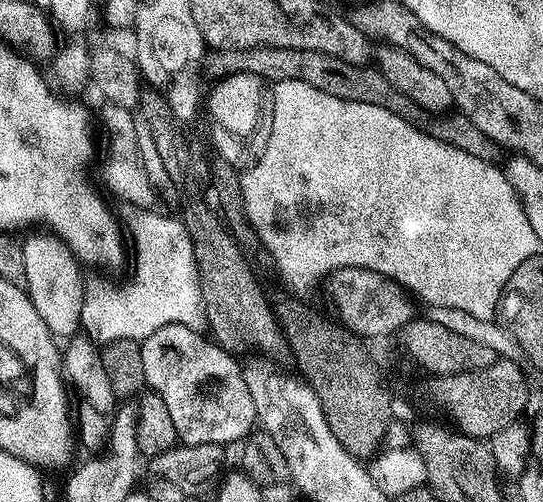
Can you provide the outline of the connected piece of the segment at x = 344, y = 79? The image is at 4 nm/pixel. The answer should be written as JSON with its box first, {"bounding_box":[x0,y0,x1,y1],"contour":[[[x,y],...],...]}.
{"bounding_box":[202,47,501,164],"contour":[[[246,47],[245,49],[211,49],[206,52],[202,74],[211,81],[224,79],[226,75],[237,73],[253,73],[274,85],[281,81],[305,81],[305,85],[313,85],[313,89],[321,89],[321,93],[329,93],[329,97],[344,99],[347,103],[364,103],[377,105],[381,109],[389,109],[401,121],[409,121],[419,131],[440,139],[443,143],[453,145],[473,157],[481,157],[481,161],[498,164],[501,147],[494,143],[485,133],[477,129],[469,117],[453,113],[439,113],[434,119],[432,112],[426,107],[417,105],[401,93],[401,89],[393,89],[389,81],[379,72],[378,66],[349,65],[349,61],[341,61],[341,57],[329,57],[329,53],[317,53],[317,49],[281,49],[280,47]]]}

